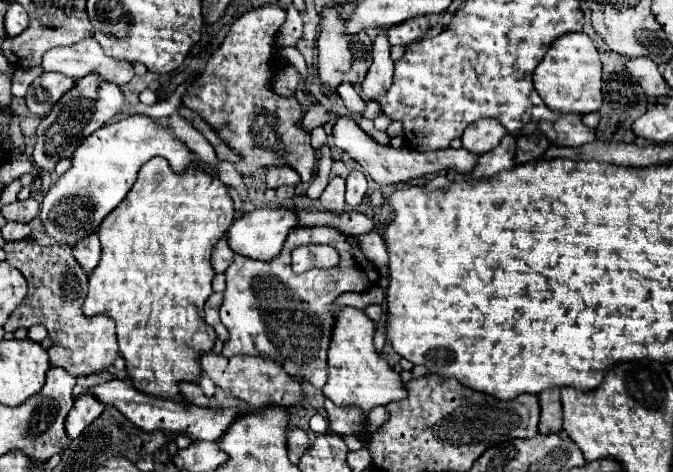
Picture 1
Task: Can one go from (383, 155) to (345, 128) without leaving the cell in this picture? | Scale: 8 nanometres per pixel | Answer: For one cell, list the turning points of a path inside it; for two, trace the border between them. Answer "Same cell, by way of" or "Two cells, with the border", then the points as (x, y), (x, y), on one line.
Same cell, by way of (379, 159)

